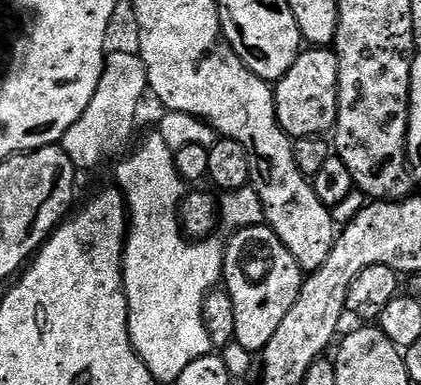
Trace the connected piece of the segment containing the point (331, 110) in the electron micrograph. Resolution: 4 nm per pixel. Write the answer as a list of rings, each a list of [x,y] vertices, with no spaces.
[[[328,47],[305,48],[294,61],[294,67],[281,81],[275,82],[278,123],[289,137],[324,137],[336,128],[340,103],[338,59]]]

